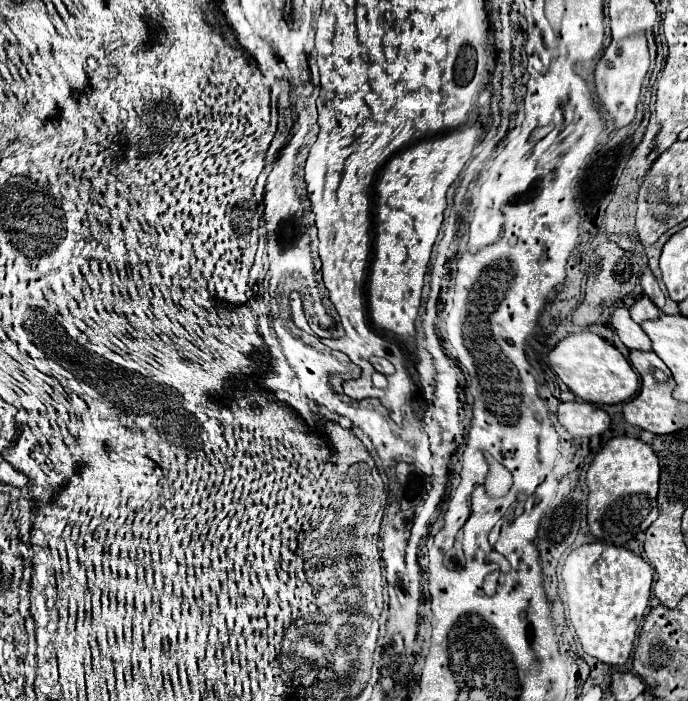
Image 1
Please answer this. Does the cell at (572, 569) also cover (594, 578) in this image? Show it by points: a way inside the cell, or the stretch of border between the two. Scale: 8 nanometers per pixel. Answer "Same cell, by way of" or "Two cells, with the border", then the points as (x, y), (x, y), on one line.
Same cell, by way of (582, 578)

